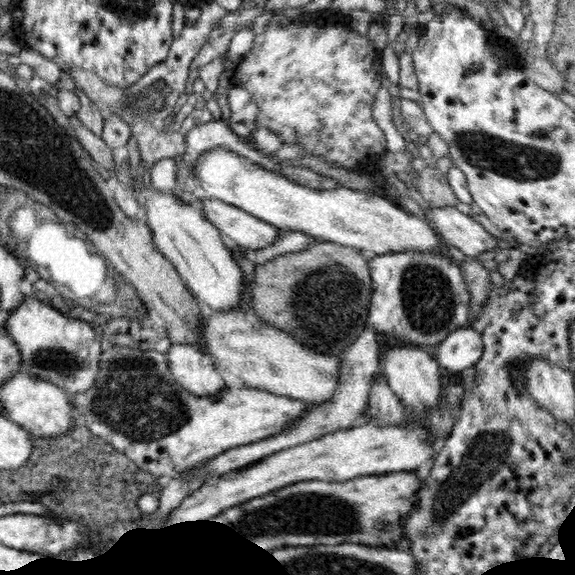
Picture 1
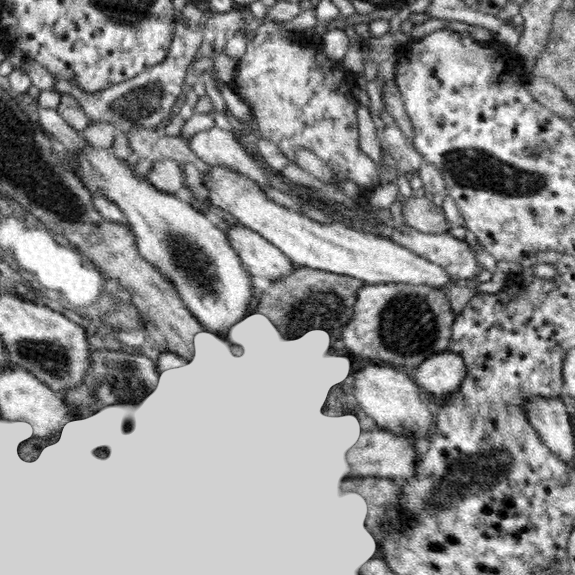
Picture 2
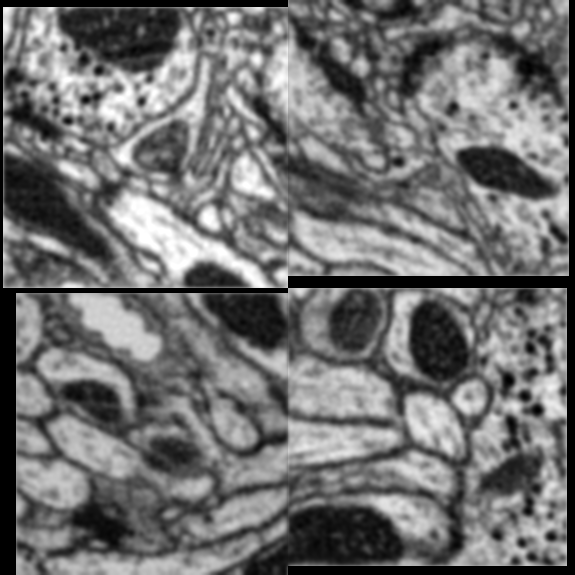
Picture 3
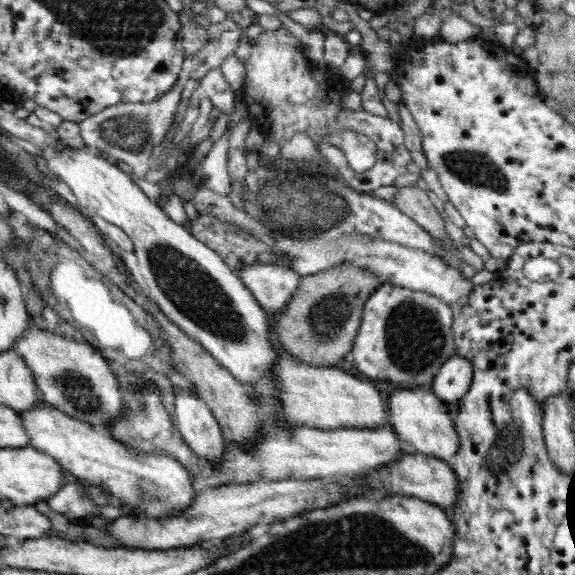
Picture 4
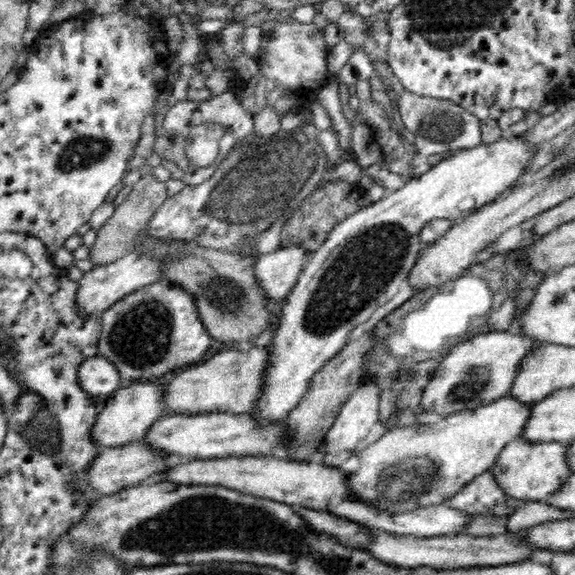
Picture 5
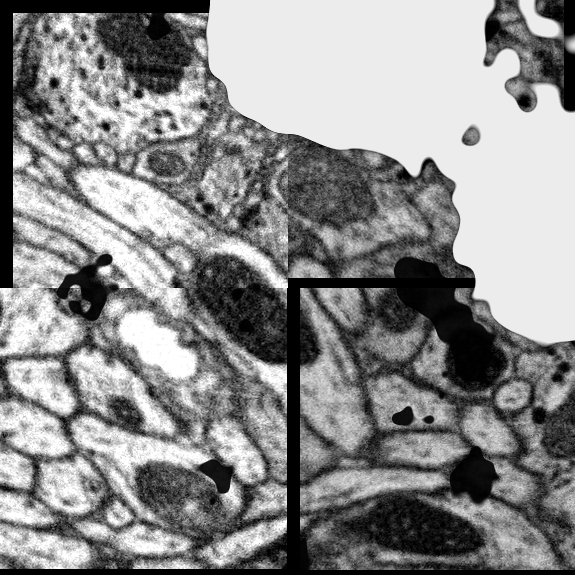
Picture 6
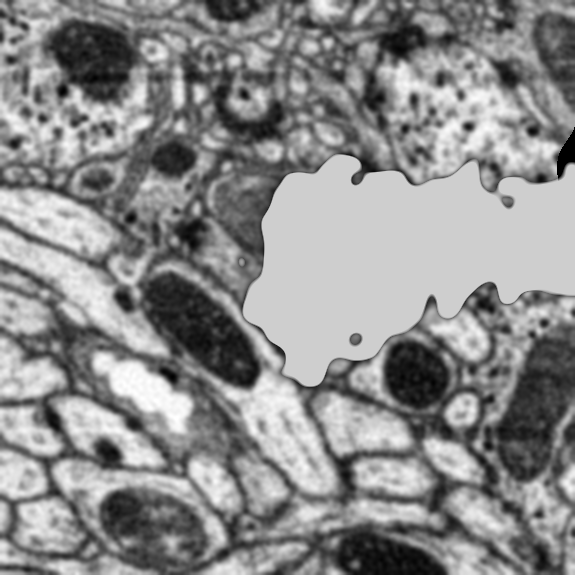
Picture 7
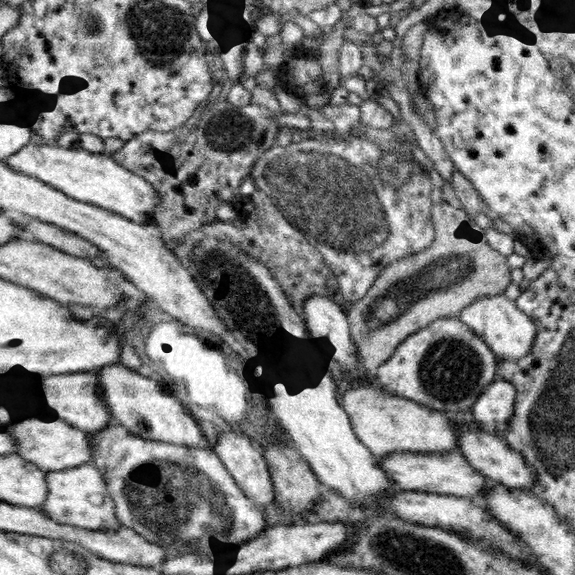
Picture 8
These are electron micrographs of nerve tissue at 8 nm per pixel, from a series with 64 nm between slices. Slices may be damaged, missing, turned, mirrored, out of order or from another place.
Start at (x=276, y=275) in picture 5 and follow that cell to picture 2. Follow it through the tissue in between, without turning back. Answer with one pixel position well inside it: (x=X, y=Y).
(x=262, y=258)

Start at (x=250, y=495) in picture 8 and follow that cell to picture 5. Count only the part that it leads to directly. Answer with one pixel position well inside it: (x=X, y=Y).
(x=360, y=413)

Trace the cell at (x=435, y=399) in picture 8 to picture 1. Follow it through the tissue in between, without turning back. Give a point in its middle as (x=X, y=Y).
(x=423, y=296)

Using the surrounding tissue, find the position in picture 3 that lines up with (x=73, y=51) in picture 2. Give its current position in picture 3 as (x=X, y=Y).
(x=92, y=107)

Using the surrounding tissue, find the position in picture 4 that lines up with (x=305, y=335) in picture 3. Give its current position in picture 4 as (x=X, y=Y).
(x=274, y=337)

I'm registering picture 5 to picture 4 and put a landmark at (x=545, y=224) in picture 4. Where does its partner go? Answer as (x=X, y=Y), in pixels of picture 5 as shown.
(x=12, y=213)

